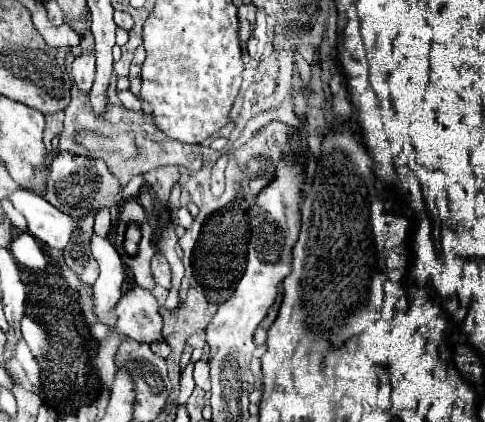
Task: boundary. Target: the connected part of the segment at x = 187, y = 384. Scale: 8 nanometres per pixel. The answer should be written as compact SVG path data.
M189 364L185 368L185 374L181 374L181 394L179 394L179 404L185 404L191 396L195 388L195 382L193 382L193 364Z

